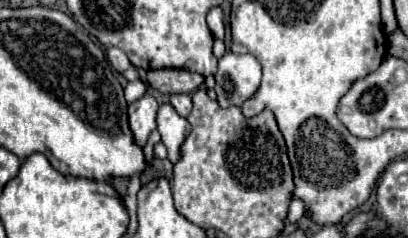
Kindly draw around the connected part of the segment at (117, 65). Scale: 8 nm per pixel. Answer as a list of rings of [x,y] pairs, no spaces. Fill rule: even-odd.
[[[108,48],[108,60],[110,60],[112,68],[118,72],[124,72],[126,68],[130,68],[130,60],[128,60],[126,52],[120,48]]]

